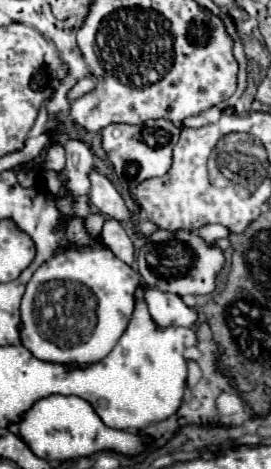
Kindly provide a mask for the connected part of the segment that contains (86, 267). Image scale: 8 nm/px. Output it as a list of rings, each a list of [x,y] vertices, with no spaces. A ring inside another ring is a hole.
[[[108,248],[68,250],[66,254],[50,258],[34,272],[22,298],[22,346],[26,346],[36,358],[50,362],[78,362],[86,366],[102,360],[128,326],[128,320],[134,312],[134,292],[138,286],[140,276]]]

